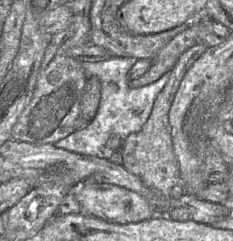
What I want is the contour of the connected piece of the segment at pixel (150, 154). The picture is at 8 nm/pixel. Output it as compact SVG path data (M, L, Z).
M198 42L179 56L176 64L169 72L170 75L165 86L156 97L149 118L140 131L128 135L122 144L121 164L129 172L138 176L146 186L170 198L177 198L184 192L179 164L173 149L169 110L183 76L207 48L205 44Z

